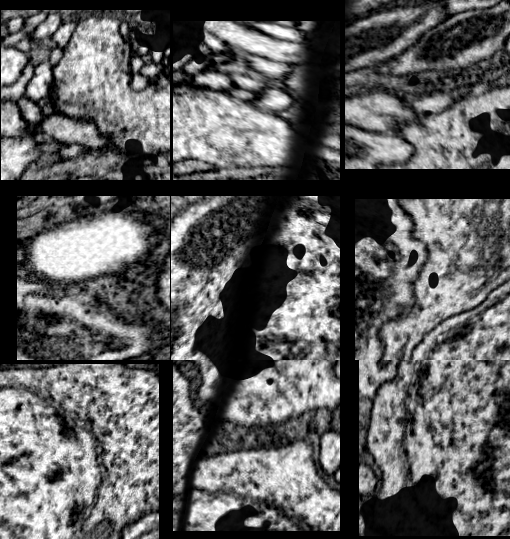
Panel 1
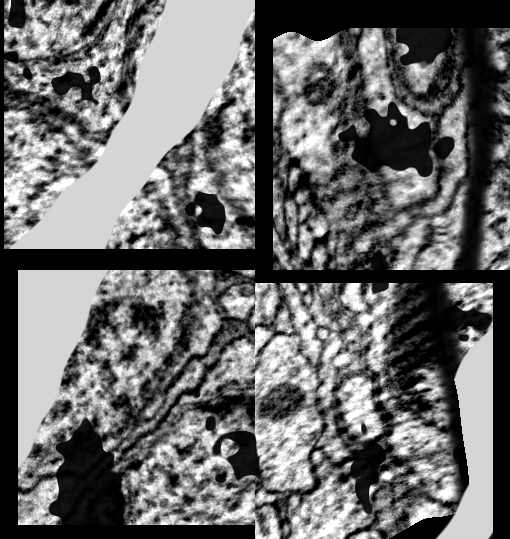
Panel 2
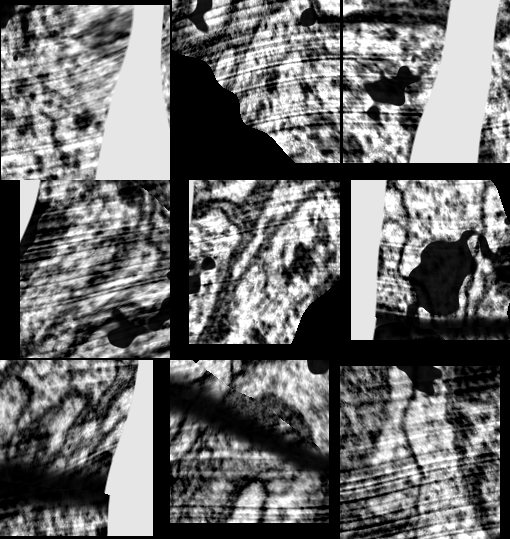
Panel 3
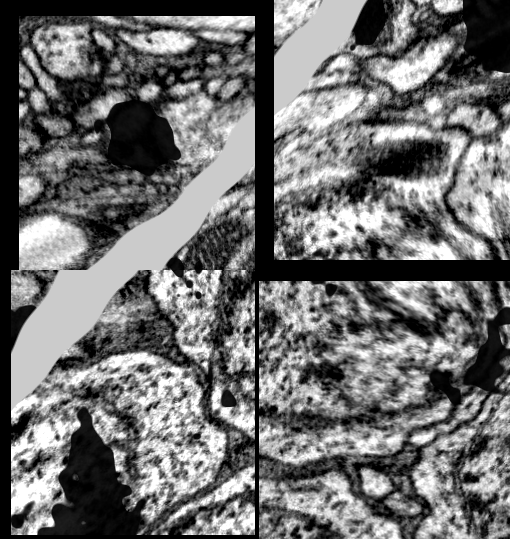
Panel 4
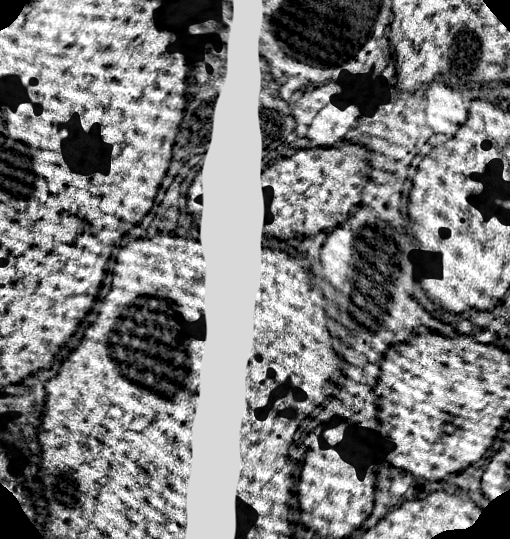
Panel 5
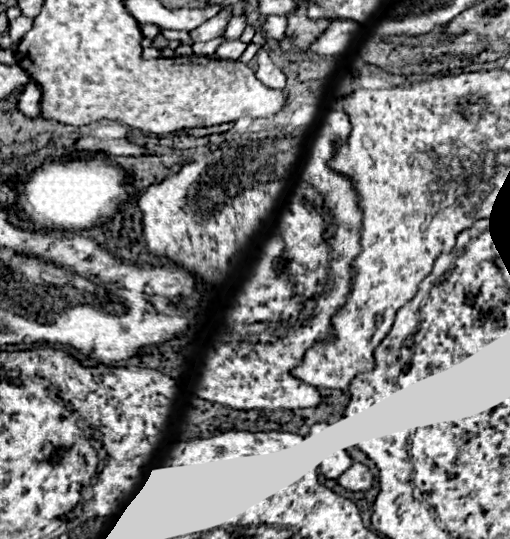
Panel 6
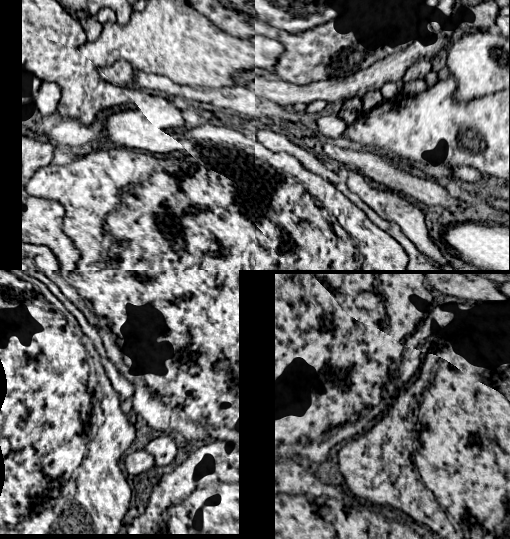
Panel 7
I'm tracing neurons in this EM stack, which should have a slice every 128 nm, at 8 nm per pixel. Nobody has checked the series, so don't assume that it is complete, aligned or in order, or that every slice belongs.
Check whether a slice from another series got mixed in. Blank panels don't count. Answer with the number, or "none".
5

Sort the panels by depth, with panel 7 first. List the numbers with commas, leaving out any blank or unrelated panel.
7, 2, 3, 4, 1, 6

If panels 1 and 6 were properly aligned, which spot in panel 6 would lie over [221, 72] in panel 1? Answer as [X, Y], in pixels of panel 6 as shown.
[228, 43]

